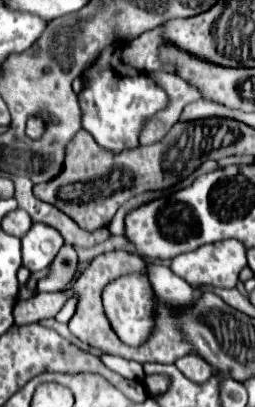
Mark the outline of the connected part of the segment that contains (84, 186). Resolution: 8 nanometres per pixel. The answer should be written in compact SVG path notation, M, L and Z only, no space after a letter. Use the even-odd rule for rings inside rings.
M176 123L170 129L170 133L154 145L112 153L96 145L94 137L90 137L90 133L82 129L74 137L74 141L70 141L66 147L66 161L62 173L48 183L34 185L34 195L40 201L46 201L56 209L60 209L62 213L66 213L84 231L104 229L108 227L108 223L112 221L114 213L122 203L140 195L142 191L162 191L174 187L180 179L192 175L206 161L206 151L202 151L202 147L196 149L194 137L196 135L192 123ZM88 195L114 195L114 197L88 199Z

